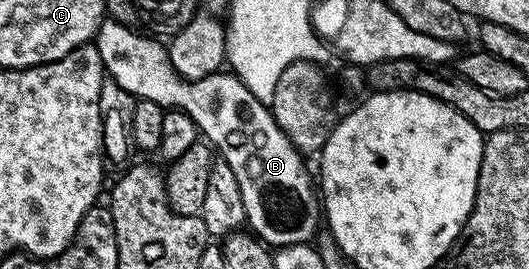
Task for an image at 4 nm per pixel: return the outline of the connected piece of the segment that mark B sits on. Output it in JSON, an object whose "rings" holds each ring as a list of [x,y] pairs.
{"rings":[[[108,19],[102,21],[97,29],[95,44],[108,80],[119,83],[119,87],[123,87],[123,91],[127,91],[135,99],[159,103],[166,110],[181,110],[194,120],[198,134],[216,150],[220,160],[227,162],[231,171],[235,171],[235,179],[239,179],[239,191],[243,191],[248,228],[266,246],[281,249],[291,244],[310,244],[319,232],[317,224],[322,224],[323,221],[319,189],[315,184],[314,174],[312,177],[305,166],[306,158],[291,143],[291,139],[283,135],[279,123],[275,123],[270,106],[255,99],[255,95],[247,91],[244,83],[229,71],[218,71],[194,81],[180,77],[171,63],[168,48],[164,44],[160,45],[156,36],[144,37],[137,31],[134,26]]]}

